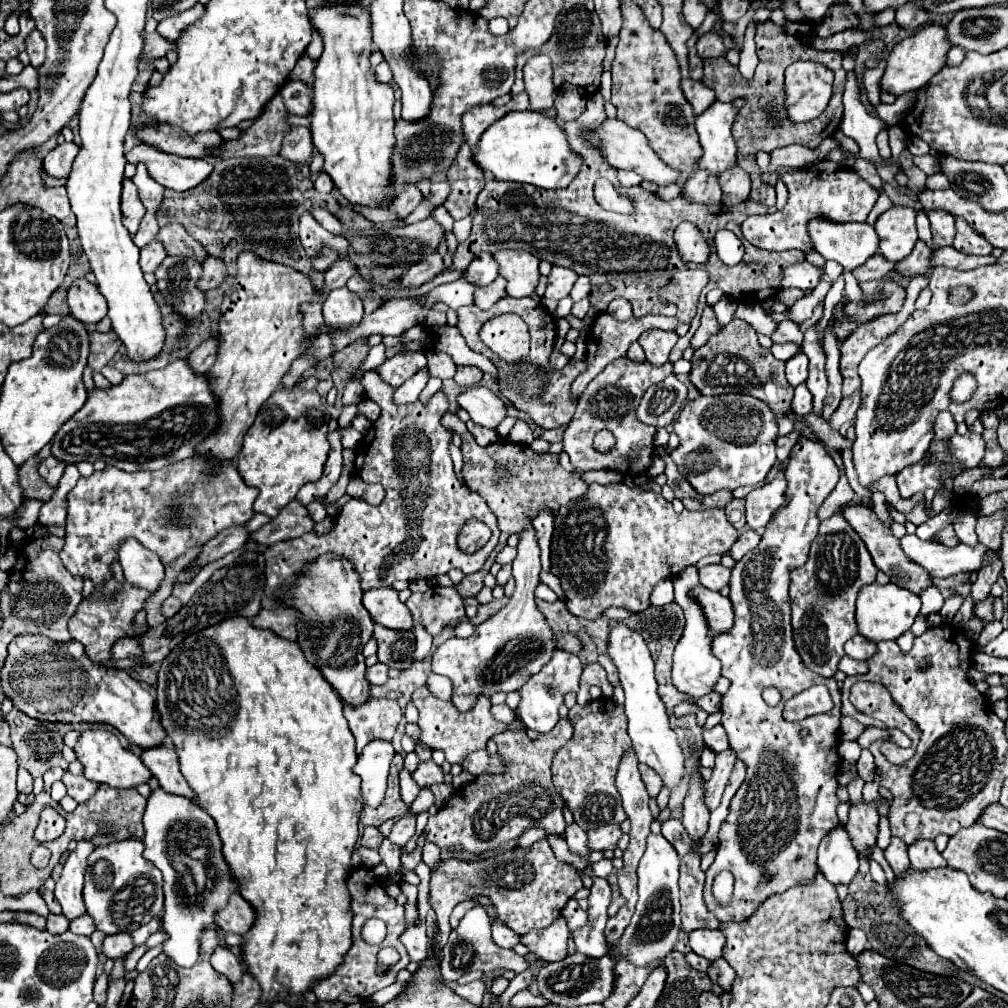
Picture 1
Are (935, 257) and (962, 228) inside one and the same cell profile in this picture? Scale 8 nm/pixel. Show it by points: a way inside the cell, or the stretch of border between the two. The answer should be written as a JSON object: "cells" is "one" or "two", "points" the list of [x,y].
{"cells":"two","points":[[953,246],[954,248],[956,248],[956,250],[958,250],[958,252],[963,252],[964,254],[982,256],[990,255]]}

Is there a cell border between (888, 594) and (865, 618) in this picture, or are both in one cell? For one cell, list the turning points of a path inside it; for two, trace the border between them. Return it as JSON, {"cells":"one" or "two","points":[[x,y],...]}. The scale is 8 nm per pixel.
{"cells":"one","points":[[876,606]]}

